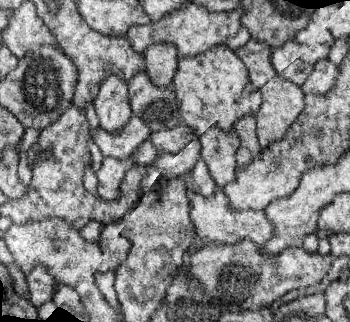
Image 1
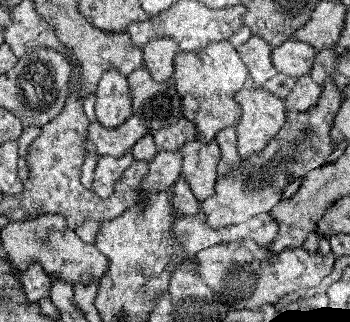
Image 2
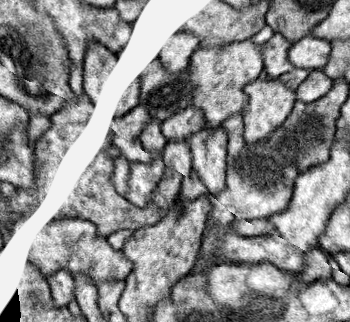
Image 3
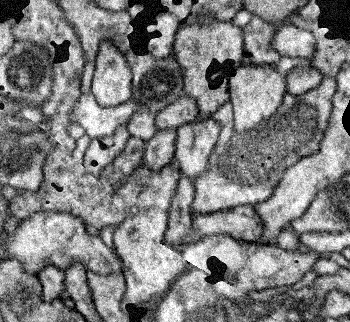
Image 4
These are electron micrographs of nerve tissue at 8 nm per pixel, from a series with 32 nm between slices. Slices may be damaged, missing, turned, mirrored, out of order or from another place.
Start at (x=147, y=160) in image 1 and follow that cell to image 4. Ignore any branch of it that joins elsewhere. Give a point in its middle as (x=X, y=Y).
(x=143, y=125)

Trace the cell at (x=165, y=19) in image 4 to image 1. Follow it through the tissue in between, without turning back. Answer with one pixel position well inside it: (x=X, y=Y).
(x=162, y=59)

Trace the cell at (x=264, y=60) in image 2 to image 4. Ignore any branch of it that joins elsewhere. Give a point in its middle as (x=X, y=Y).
(x=259, y=35)

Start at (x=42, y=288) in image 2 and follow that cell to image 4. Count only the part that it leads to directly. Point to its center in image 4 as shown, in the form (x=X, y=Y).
(x=51, y=278)

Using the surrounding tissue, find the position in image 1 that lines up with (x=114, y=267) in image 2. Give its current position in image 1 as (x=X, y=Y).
(x=133, y=251)

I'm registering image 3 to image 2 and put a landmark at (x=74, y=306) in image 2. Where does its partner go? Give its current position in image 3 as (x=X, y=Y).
(x=99, y=309)

